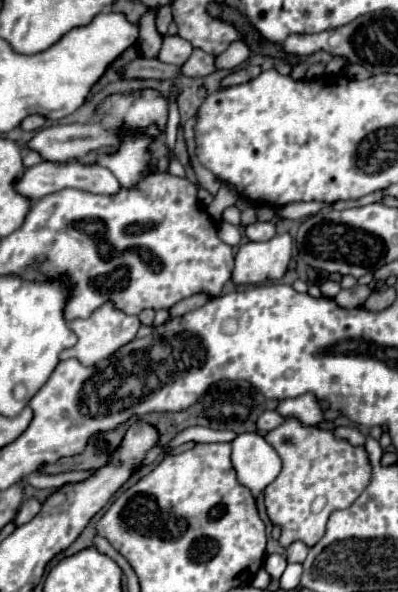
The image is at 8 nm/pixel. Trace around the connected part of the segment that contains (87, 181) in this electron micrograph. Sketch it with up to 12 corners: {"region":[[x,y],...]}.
{"region":[[42,161],[16,191],[38,201],[66,187],[114,195],[122,187],[102,165]]}

